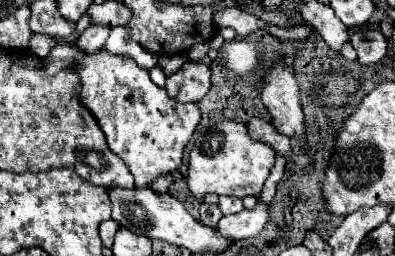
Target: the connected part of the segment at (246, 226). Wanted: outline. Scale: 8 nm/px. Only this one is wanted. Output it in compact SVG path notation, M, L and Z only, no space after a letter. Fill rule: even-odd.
M256 200L256 206L252 210L244 208L238 214L222 216L222 220L218 222L218 228L222 228L222 232L226 232L226 236L234 236L236 240L256 236L266 226L266 222L270 218L270 210L272 210L270 202Z

